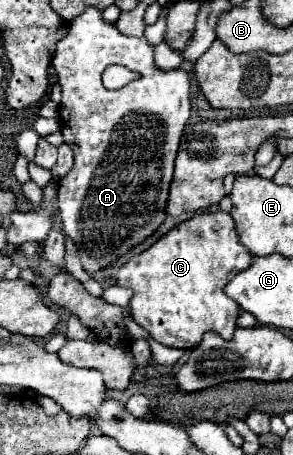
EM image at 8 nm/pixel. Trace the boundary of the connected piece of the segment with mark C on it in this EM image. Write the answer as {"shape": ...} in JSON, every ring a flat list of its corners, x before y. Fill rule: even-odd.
{"shape":[[206,211,176,225,150,249,122,265,118,285,134,291,132,317,154,341,174,349,194,349,206,331,232,339,240,305,224,293,224,287,250,265,252,253,236,239,232,217,224,211]]}

